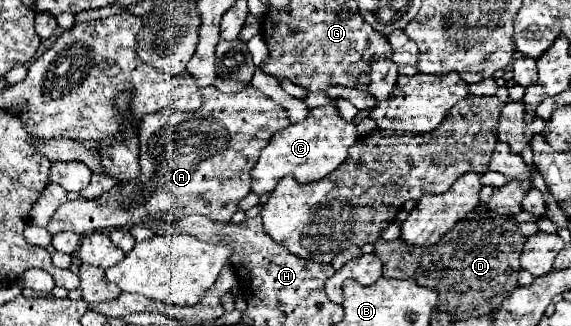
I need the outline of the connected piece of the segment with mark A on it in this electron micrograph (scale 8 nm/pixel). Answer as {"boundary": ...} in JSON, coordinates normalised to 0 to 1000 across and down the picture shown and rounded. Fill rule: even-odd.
{"boundary":[[[377,264],[356,270],[356,319],[342,344],[285,337],[275,350],[257,350],[250,362],[250,411],[243,405],[243,503],[247,503],[247,571],[226,571],[208,558],[191,589],[170,613],[121,613],[114,620],[82,687],[89,718],[110,706],[135,706],[135,718],[159,718],[166,706],[191,699],[229,699],[236,687],[264,687],[275,669],[299,669],[310,681],[331,656],[359,656],[377,681],[401,681],[419,644],[419,620],[440,589],[443,546],[440,521],[450,503],[454,466],[471,442],[478,411],[506,387],[503,350],[475,301],[450,282],[450,270],[433,264],[415,288],[391,288]]]}

